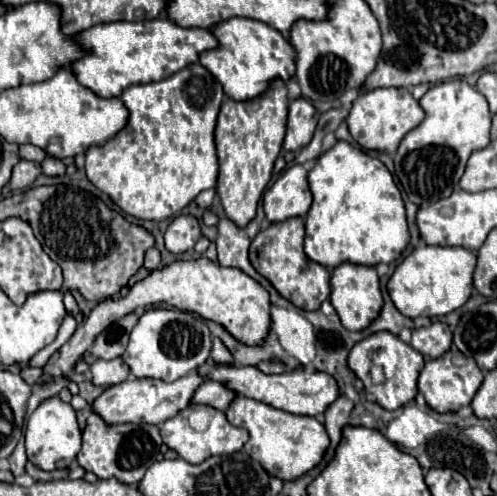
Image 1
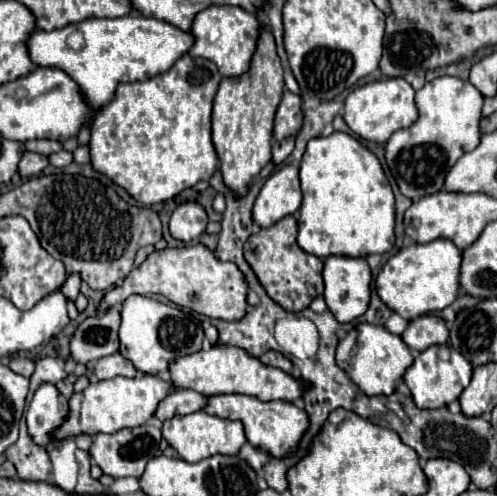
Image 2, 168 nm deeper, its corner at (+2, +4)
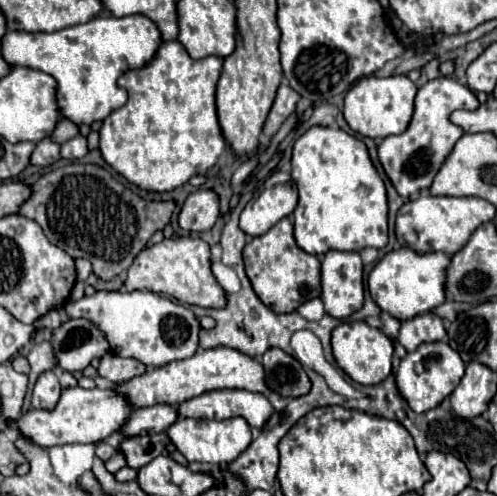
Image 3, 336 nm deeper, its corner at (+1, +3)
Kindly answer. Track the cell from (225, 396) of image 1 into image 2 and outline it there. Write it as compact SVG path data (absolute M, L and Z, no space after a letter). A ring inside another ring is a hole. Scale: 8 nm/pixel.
M178 388L176 392L172 392L172 396L168 396L168 400L160 402L160 408L156 410L156 416L160 420L168 420L168 418L178 416L178 414L198 412L198 410L206 408L206 402L208 402L208 396L204 396L196 390Z

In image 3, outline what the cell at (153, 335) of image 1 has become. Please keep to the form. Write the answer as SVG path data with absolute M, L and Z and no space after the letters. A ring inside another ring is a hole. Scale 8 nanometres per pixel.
M97 291L91 297L65 303L71 319L89 319L109 341L119 357L133 357L147 367L161 367L177 359L187 359L197 351L199 321L193 311L151 291Z

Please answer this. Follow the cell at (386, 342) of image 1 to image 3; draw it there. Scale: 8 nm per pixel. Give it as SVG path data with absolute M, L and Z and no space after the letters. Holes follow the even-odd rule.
M363 321L353 323L341 323L331 333L331 347L337 361L337 367L343 369L355 383L361 385L377 385L391 373L391 361L393 361L393 343L389 337L375 327L369 327Z

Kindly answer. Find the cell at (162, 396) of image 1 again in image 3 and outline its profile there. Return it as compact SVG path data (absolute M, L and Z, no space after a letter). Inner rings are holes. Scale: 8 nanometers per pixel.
M63 389L59 403L53 409L29 409L19 419L9 419L9 429L27 437L39 447L53 447L65 443L97 443L115 433L129 417L131 405L125 397L117 395L113 389Z

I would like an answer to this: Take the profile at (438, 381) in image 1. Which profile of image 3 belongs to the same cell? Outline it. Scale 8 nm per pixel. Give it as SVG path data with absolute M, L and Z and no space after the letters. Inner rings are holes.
M433 341L433 343L419 345L413 353L407 353L401 359L395 373L395 383L401 397L409 403L409 407L415 413L425 413L451 395L451 391L459 385L463 373L465 373L465 363L461 361L459 353L453 351L443 341Z

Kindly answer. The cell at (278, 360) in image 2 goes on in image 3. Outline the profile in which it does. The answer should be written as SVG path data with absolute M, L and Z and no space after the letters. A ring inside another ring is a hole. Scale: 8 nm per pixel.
M269 349L263 355L265 383L271 391L283 397L301 397L311 389L311 381L303 369L303 365L289 353L281 349Z

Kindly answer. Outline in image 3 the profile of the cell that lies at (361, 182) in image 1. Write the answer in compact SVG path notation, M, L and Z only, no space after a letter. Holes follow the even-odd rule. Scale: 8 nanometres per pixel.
M319 125L307 129L293 145L291 177L299 191L299 203L293 211L295 241L303 251L321 257L331 249L361 251L365 247L381 249L387 245L387 191L361 139L345 133L343 129Z

